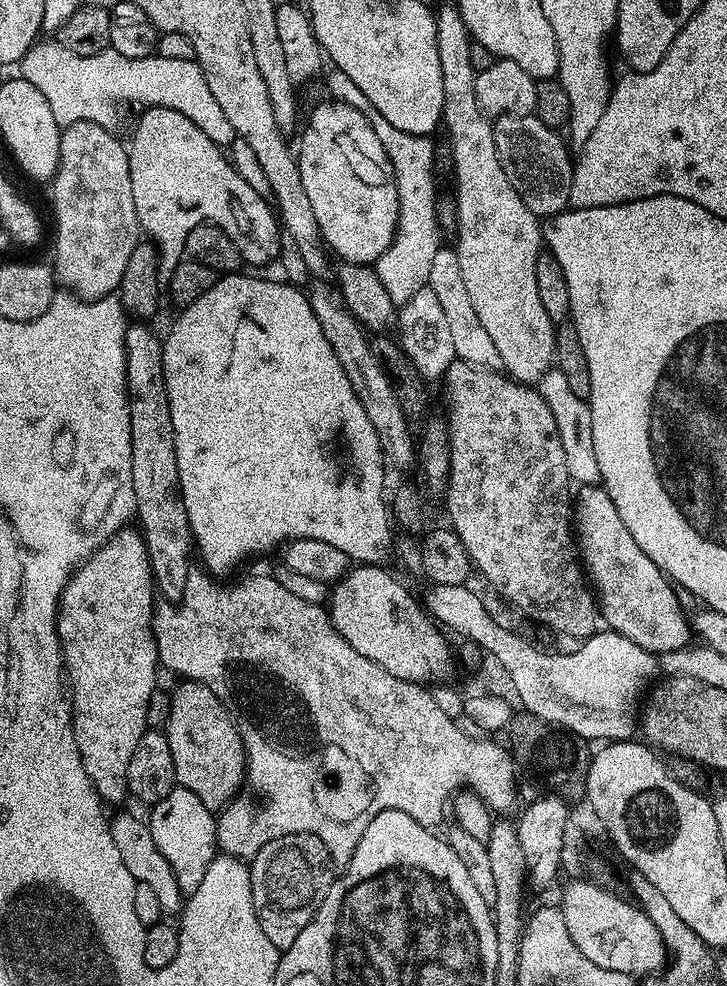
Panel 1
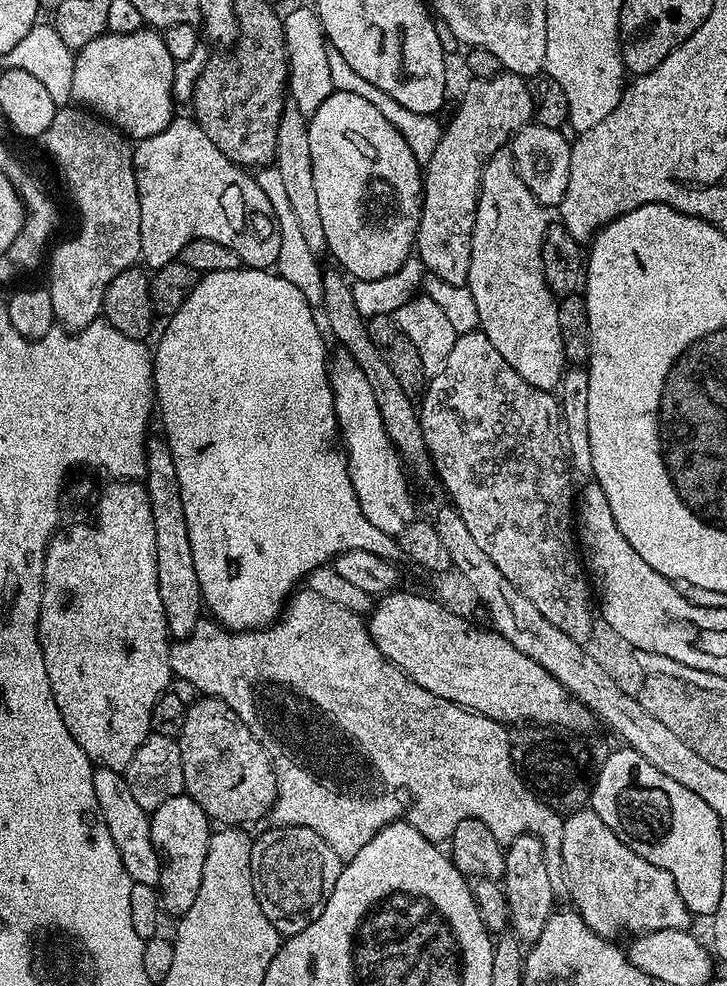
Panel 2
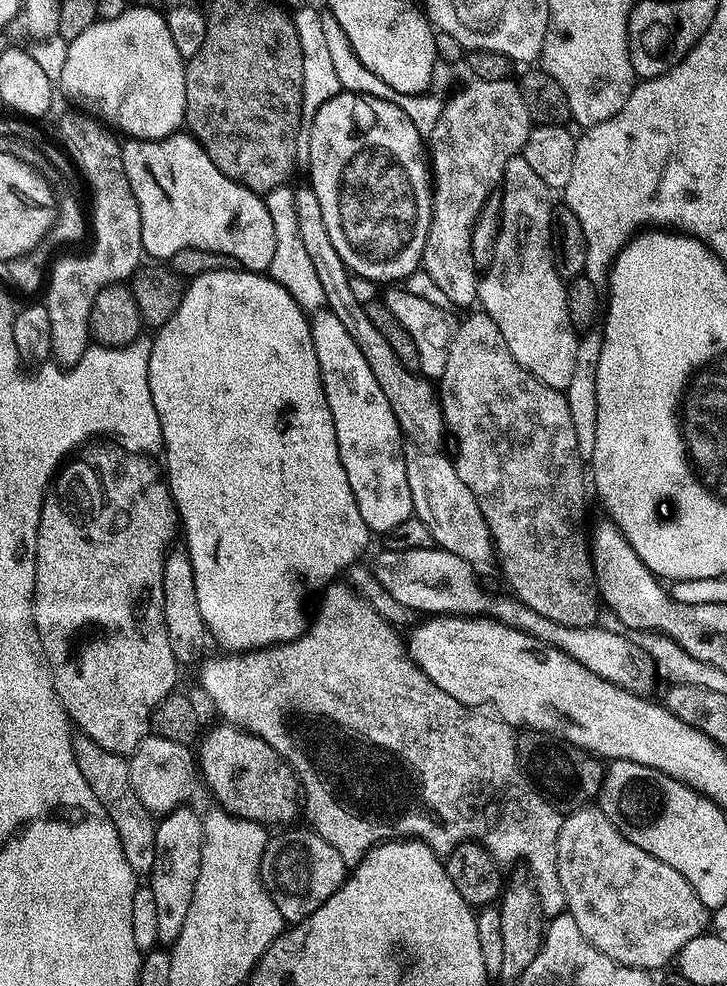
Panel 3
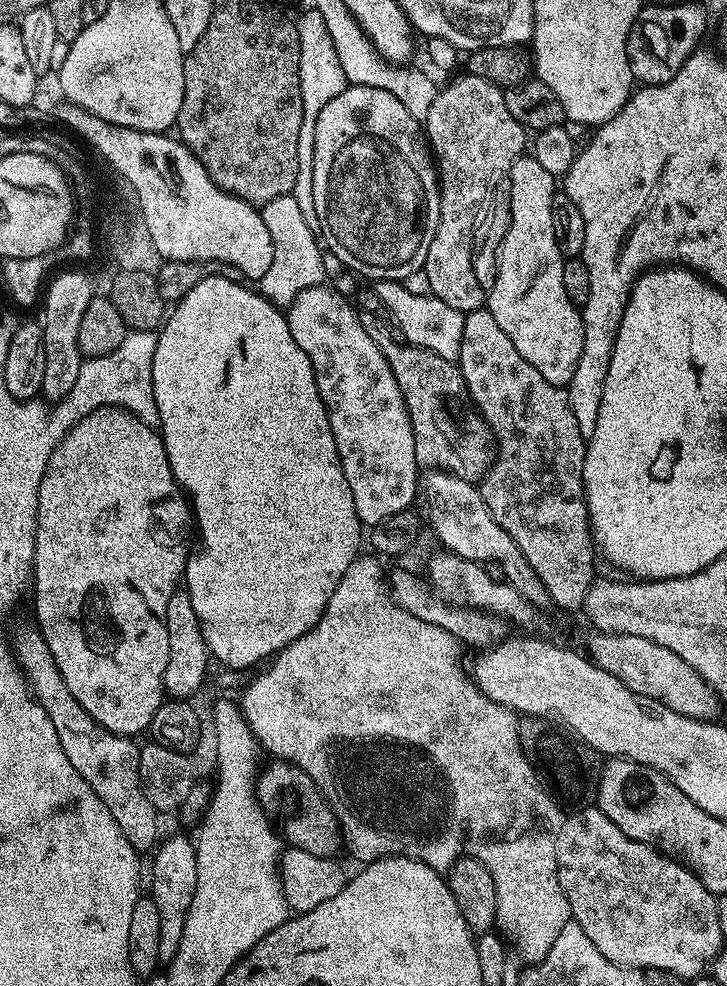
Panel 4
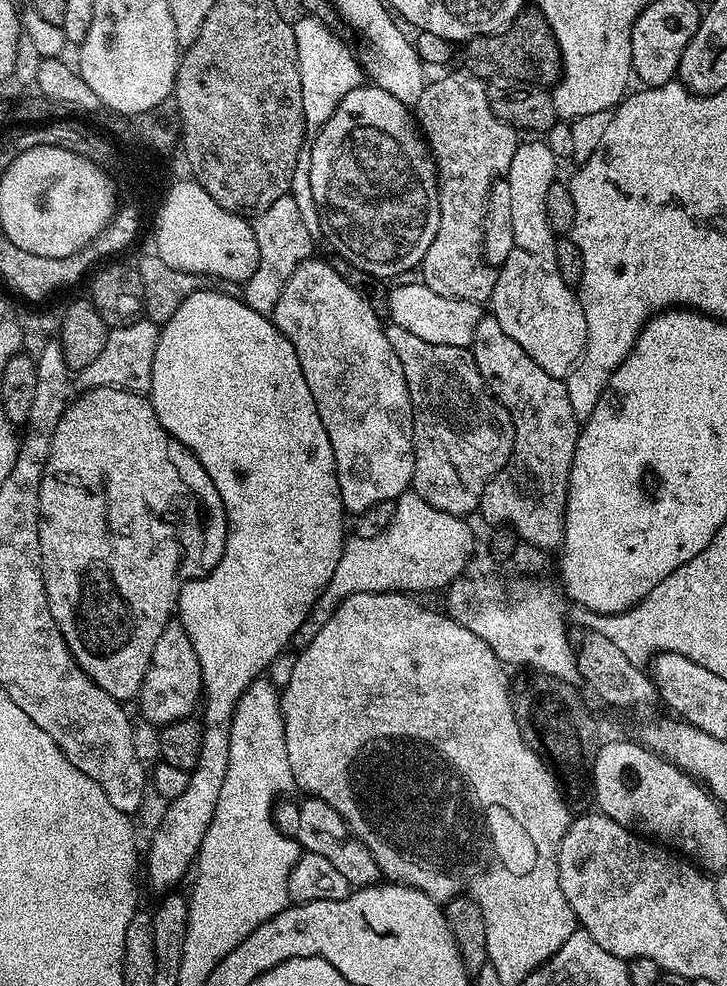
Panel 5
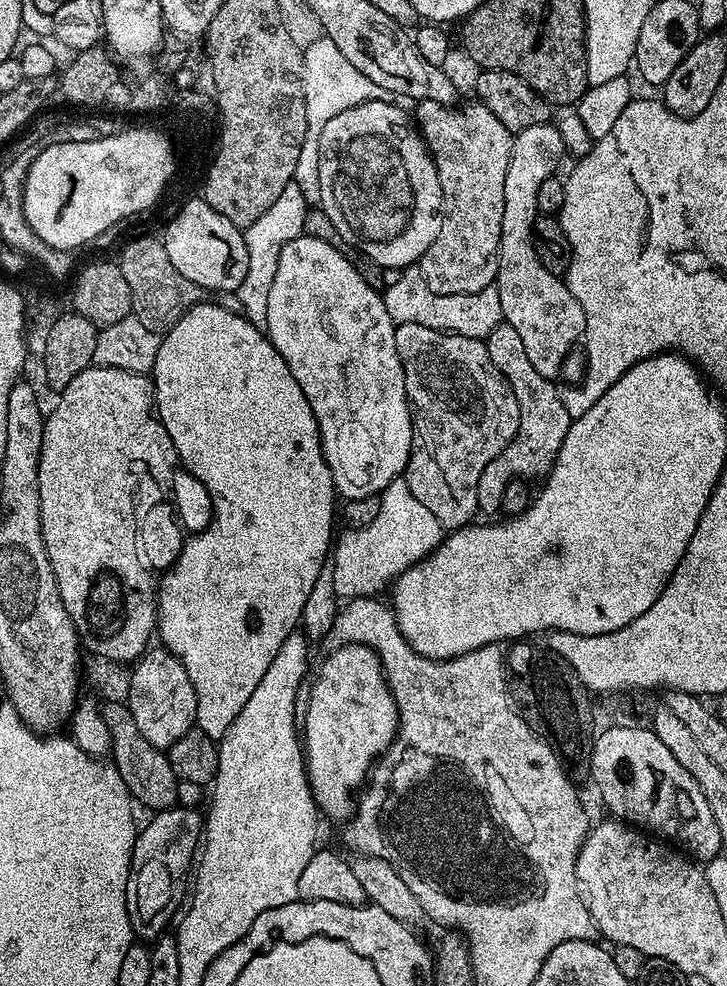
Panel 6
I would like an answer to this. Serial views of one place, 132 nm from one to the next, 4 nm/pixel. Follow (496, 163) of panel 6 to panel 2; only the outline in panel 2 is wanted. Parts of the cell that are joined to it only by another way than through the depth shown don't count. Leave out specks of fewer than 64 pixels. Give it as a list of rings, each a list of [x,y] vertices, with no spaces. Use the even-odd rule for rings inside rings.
[[[501,71],[499,76],[485,80],[473,79],[472,85],[464,92],[456,113],[449,124],[443,125],[438,142],[438,150],[426,161],[422,172],[424,181],[424,201],[420,207],[420,221],[416,231],[414,252],[431,275],[442,278],[445,286],[451,284],[467,285],[470,274],[470,254],[472,253],[472,231],[476,221],[476,207],[480,197],[480,174],[484,163],[505,147],[515,136],[517,130],[525,128],[532,120],[532,103],[528,80],[512,72]]]

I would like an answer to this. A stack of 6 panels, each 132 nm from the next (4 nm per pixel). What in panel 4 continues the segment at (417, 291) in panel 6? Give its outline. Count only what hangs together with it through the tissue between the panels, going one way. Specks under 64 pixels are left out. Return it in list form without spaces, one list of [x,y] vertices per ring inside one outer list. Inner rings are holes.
[[[377,280],[374,287],[378,298],[382,298],[383,311],[392,315],[390,317],[391,323],[395,325],[399,335],[405,341],[415,341],[420,328],[424,328],[429,324],[432,329],[429,330],[428,336],[419,337],[420,347],[428,348],[434,354],[438,354],[447,360],[459,361],[460,347],[462,346],[462,326],[464,325],[463,312],[454,310],[454,306],[446,306],[446,302],[442,302],[434,295],[417,294],[413,289],[405,288],[399,280]]]

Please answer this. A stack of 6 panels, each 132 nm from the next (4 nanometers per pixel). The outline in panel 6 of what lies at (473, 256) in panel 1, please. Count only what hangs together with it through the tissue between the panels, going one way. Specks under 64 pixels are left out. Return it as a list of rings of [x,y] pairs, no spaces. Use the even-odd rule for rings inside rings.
[[[549,122],[542,126],[530,126],[526,130],[515,133],[512,138],[512,149],[510,150],[510,166],[506,166],[506,190],[504,191],[504,209],[502,210],[502,234],[500,235],[500,261],[498,262],[498,274],[496,275],[495,288],[498,290],[498,298],[502,302],[502,314],[504,320],[510,326],[514,326],[514,330],[518,330],[519,336],[522,338],[526,349],[526,355],[529,356],[534,370],[538,370],[538,374],[542,374],[542,378],[555,381],[556,375],[564,368],[564,359],[572,352],[572,347],[581,343],[584,335],[584,311],[582,306],[578,306],[578,298],[574,298],[574,294],[570,294],[567,283],[561,277],[556,276],[550,270],[546,270],[546,266],[542,266],[542,262],[536,253],[536,217],[538,215],[538,189],[541,188],[542,182],[546,182],[546,178],[550,178],[556,171],[556,167],[560,164],[560,159],[565,159],[564,143],[562,142],[562,134],[559,127],[555,123]]]

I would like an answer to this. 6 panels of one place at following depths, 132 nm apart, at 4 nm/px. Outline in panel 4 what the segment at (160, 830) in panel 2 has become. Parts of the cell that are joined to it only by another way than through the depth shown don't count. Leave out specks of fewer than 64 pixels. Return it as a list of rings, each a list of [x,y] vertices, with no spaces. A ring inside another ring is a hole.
[[[172,836],[155,849],[152,860],[152,889],[150,895],[154,906],[158,906],[158,958],[166,966],[175,961],[180,948],[186,942],[184,931],[189,931],[192,905],[196,902],[198,866],[195,864],[196,845],[184,836]]]

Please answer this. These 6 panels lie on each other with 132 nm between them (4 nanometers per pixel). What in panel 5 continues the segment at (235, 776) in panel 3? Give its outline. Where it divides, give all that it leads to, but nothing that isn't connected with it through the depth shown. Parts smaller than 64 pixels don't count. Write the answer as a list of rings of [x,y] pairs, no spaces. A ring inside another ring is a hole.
[[[308,796],[300,808],[295,839],[304,852],[322,854],[346,878],[353,889],[368,888],[381,879],[382,873],[373,854],[352,832],[350,826],[343,820],[342,814],[334,807],[316,796]]]

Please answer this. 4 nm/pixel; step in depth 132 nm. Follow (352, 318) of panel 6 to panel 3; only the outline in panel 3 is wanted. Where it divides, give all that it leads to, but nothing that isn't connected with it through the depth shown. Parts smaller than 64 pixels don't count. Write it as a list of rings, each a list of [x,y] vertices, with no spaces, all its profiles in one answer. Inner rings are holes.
[[[321,310],[311,317],[310,323],[314,354],[318,354],[320,377],[334,418],[334,434],[338,438],[338,454],[342,458],[342,470],[346,470],[346,482],[350,482],[350,490],[354,490],[358,514],[362,514],[362,522],[366,522],[369,533],[383,534],[414,515],[402,455],[406,447],[405,437],[398,426],[398,418],[394,418],[394,410],[390,410],[390,402],[386,402],[386,394],[382,394],[382,386],[378,386],[378,378],[374,378],[374,370],[370,370],[370,362],[366,362],[362,350],[358,350],[358,342],[346,334],[346,326],[338,322],[338,314]]]

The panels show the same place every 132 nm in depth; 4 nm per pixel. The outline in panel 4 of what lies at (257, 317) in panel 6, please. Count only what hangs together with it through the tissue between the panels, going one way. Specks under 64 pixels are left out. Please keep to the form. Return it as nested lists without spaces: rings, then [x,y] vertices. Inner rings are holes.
[[[291,194],[274,198],[274,202],[266,202],[259,209],[259,214],[274,242],[274,262],[270,262],[270,270],[266,270],[264,277],[258,281],[258,291],[276,308],[287,310],[302,290],[318,288],[325,283],[325,253],[313,225],[306,222],[302,209]]]

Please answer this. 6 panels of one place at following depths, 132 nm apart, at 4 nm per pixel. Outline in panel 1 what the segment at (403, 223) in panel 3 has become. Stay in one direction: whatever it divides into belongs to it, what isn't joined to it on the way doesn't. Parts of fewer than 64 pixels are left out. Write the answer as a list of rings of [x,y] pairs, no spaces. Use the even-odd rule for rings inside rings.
[[[328,98],[325,104],[318,105],[309,114],[308,125],[302,132],[303,128],[299,133],[300,177],[325,245],[335,255],[337,252],[345,264],[375,265],[376,259],[392,244],[398,222],[398,190],[394,170],[382,142],[378,142],[378,134],[374,134],[370,122],[354,110],[354,106],[346,106],[335,98]]]

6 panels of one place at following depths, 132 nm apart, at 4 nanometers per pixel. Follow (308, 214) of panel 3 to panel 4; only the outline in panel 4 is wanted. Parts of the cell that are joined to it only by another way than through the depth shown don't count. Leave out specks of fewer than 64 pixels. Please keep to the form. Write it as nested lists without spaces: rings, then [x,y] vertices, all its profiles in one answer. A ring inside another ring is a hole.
[[[364,310],[360,312],[360,321],[366,334],[370,334],[370,338],[374,338],[374,342],[378,342],[378,350],[382,350],[382,354],[386,354],[386,362],[390,362],[390,370],[394,370],[394,378],[404,395],[414,430],[414,454],[417,465],[424,470],[448,472],[463,480],[483,481],[484,475],[496,461],[498,441],[492,433],[492,427],[474,407],[459,367],[453,361],[434,354],[428,348],[421,348],[419,343],[405,342],[403,339],[397,338],[394,335],[393,325],[388,322],[383,324],[376,316],[379,315],[375,311]]]

